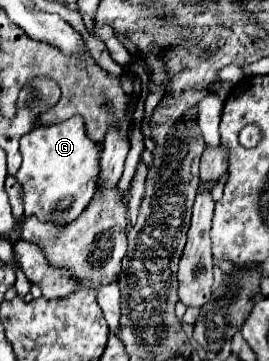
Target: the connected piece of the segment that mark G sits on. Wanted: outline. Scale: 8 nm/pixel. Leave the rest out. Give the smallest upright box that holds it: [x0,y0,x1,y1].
[16,117,98,225]

